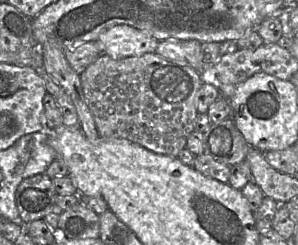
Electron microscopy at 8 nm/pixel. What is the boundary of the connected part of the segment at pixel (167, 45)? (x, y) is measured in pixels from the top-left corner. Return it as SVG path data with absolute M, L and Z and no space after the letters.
M167 39L160 41L155 53L182 66L189 66L201 74L205 70L197 40Z

